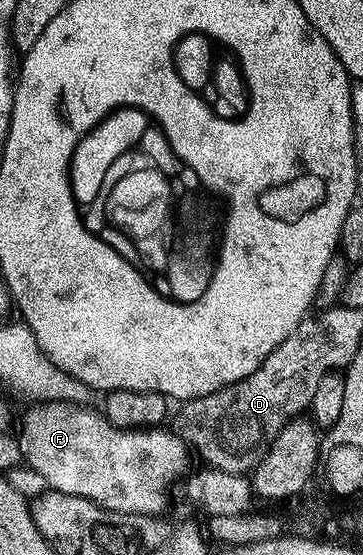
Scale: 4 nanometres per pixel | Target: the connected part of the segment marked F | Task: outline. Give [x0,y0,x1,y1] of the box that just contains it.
[18,405,188,515]

